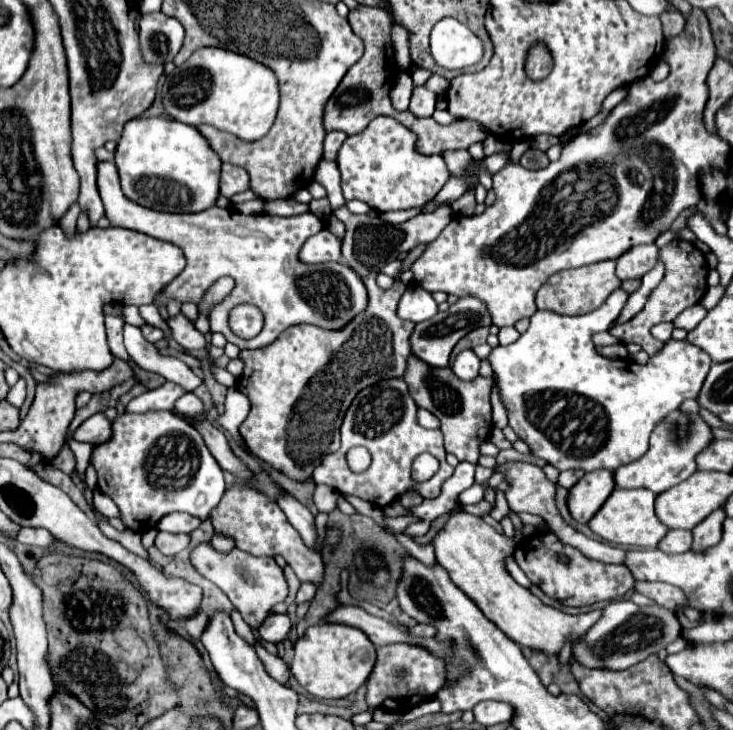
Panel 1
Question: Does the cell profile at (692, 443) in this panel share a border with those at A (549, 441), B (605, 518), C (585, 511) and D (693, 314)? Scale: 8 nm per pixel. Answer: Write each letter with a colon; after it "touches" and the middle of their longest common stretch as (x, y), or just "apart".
A: touches (648, 440)
B: touches (637, 488)
C: touches (614, 479)
D: apart

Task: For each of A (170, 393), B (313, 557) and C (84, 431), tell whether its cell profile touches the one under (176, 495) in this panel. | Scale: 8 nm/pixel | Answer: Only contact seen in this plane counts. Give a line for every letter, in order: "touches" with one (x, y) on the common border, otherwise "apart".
A: touches (149, 411)
B: touches (218, 503)
C: touches (108, 439)

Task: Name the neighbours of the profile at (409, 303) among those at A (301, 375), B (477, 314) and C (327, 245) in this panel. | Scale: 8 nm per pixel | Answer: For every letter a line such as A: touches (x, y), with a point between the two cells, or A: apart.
A: touches (396, 309)
B: touches (423, 320)
C: apart

